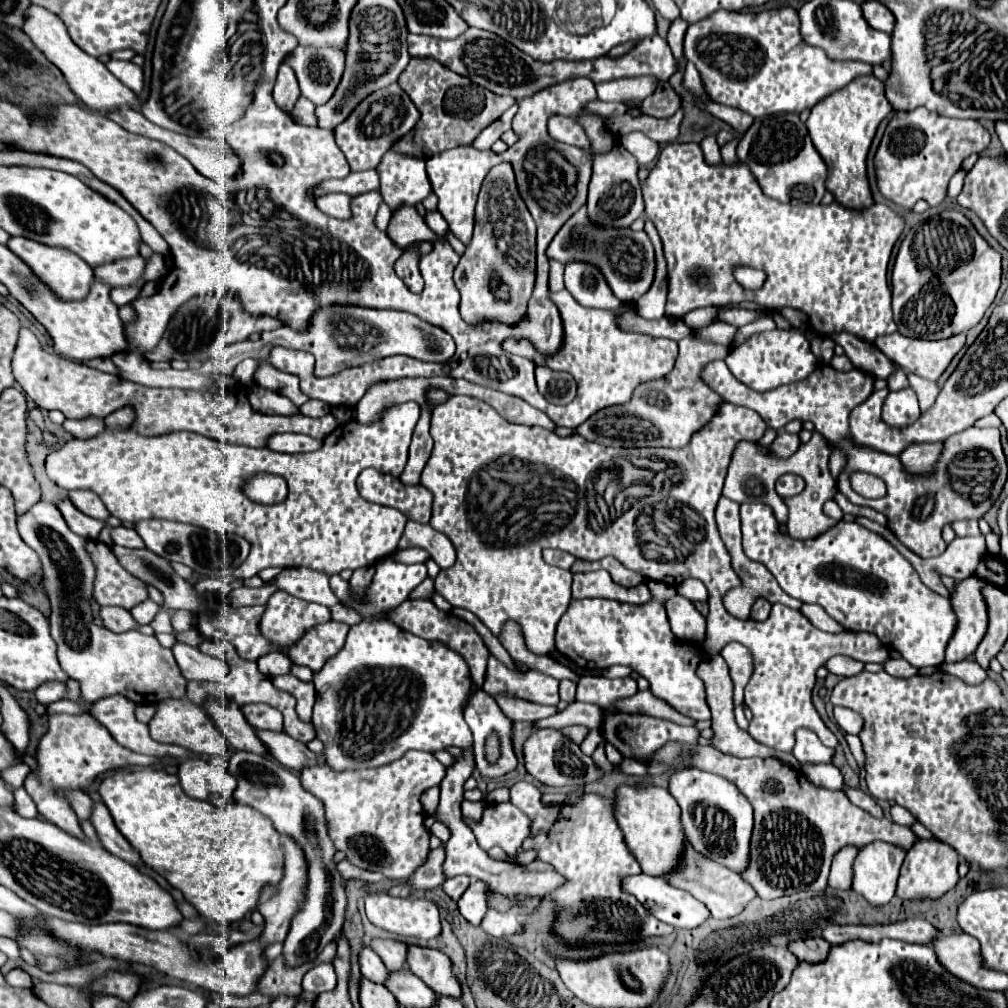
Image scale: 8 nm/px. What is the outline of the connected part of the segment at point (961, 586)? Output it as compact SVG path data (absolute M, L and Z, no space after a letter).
M976 575L960 581L951 593L951 603L956 616L960 617L960 625L956 629L956 637L948 643L944 663L954 663L960 659L968 659L978 643L984 639L988 625L988 607L982 590L986 582Z

